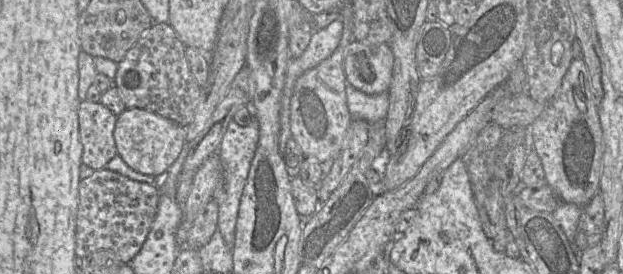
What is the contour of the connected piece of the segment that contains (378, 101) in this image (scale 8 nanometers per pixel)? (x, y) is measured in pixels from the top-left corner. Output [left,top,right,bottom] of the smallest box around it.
[345,83,389,123]

